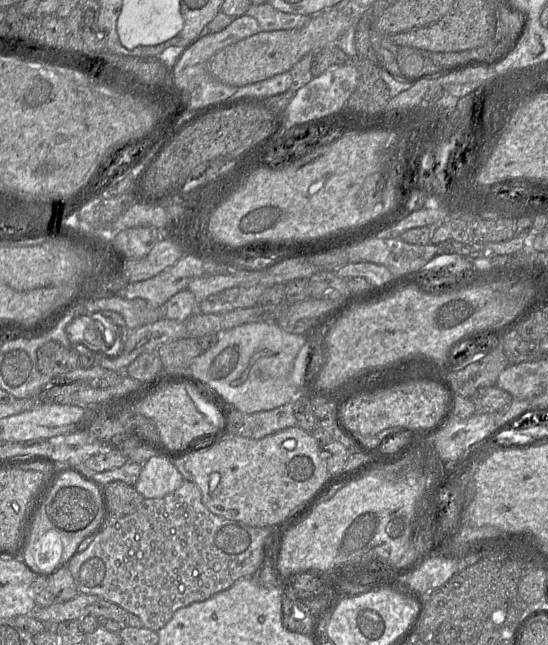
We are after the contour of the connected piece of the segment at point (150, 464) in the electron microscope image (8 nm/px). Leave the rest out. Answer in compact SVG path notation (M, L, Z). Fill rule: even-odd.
M153 456L142 465L135 488L144 499L163 498L185 481L171 460Z

